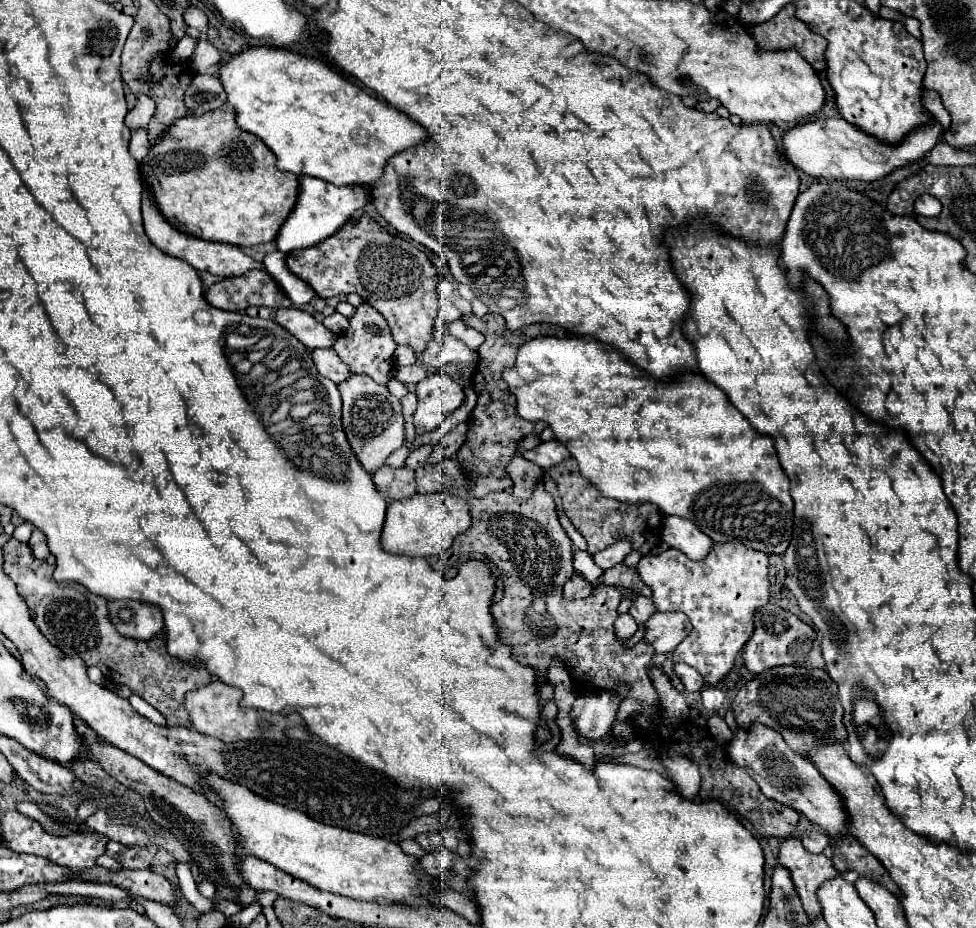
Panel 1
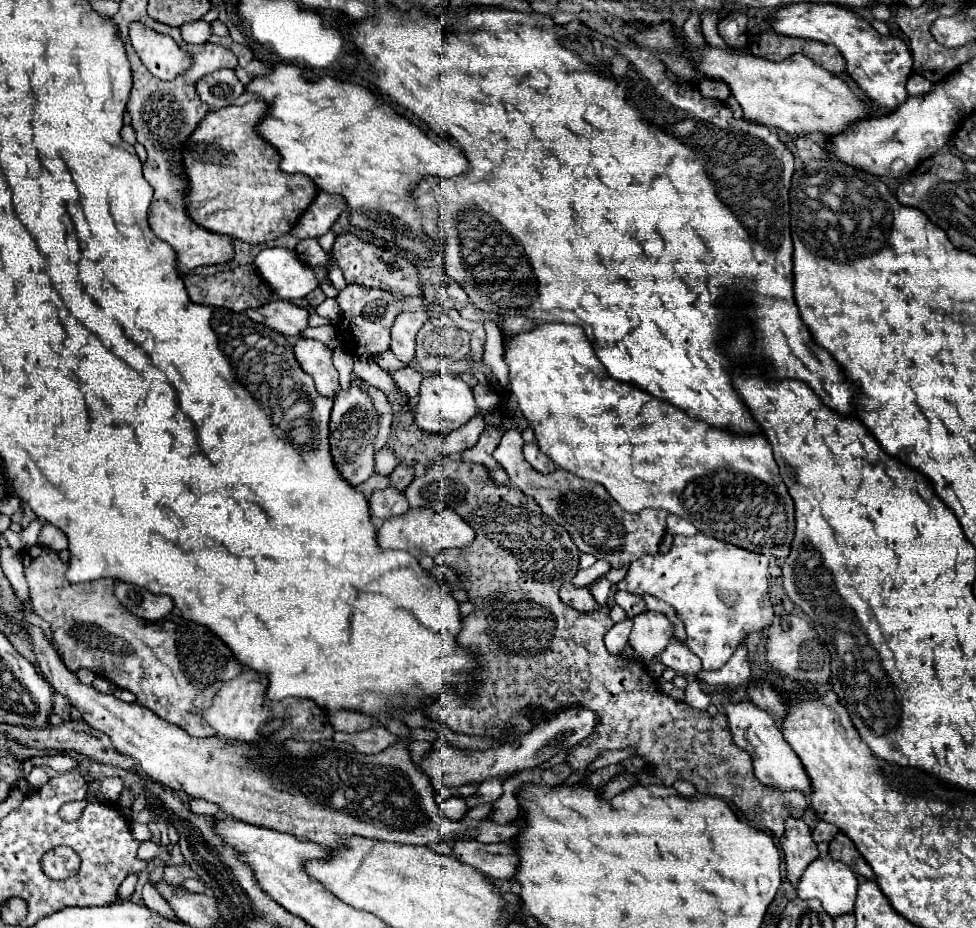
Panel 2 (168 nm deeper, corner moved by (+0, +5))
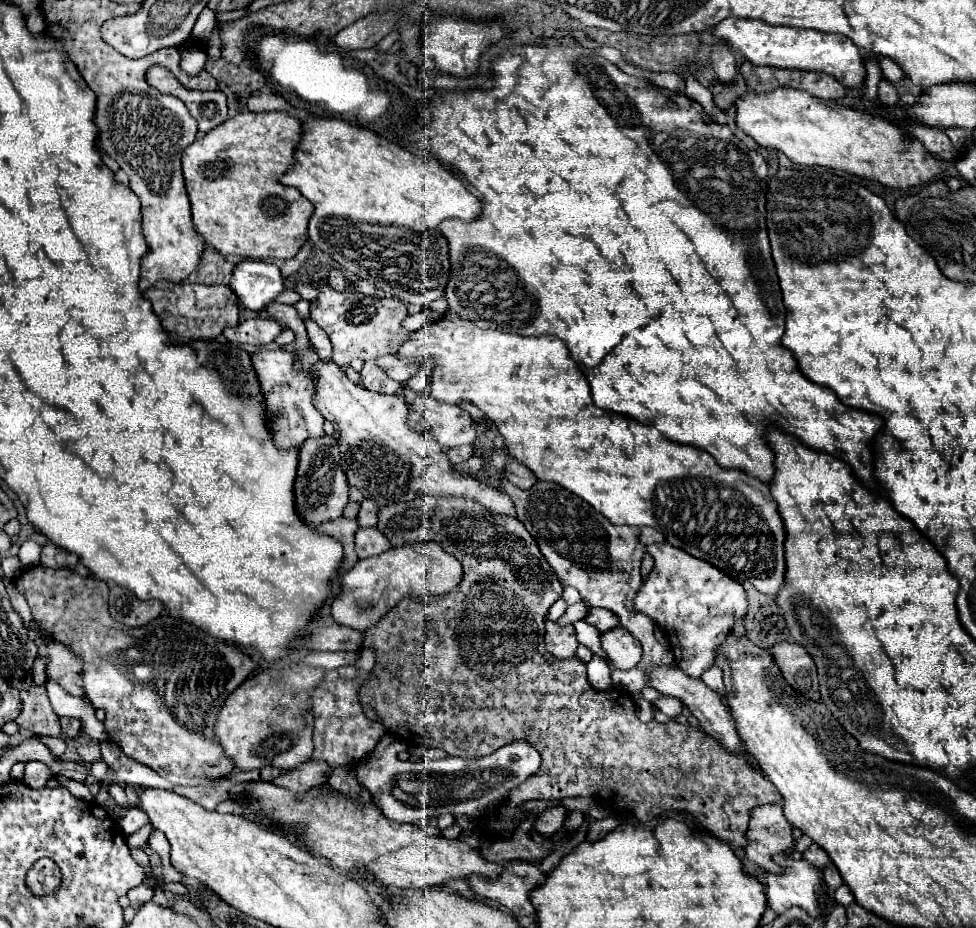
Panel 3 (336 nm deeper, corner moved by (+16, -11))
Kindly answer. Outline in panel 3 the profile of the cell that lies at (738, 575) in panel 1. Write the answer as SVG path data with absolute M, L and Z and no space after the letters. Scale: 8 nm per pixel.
M652 544L646 548L654 556L654 568L646 576L642 588L634 596L634 606L638 612L646 614L656 622L656 626L664 628L670 640L670 650L676 658L676 666L690 678L700 678L702 672L706 672L712 662L716 660L716 648L720 648L726 640L726 636L734 630L734 624L738 618L746 618L748 612L748 596L746 590L738 580L728 576L726 572L720 572L716 566L696 560L694 556L688 556L686 552L680 552L680 548L672 548L672 544Z

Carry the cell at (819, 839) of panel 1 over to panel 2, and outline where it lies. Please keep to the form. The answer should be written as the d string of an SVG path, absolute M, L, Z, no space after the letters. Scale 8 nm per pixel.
M820 820L820 822L816 824L816 828L812 830L812 836L814 836L814 842L828 842L828 840L832 840L832 836L834 836L836 832L838 832L836 826Z

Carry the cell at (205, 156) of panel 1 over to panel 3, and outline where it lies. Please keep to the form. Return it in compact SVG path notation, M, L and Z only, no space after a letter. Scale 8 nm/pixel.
M244 112L212 128L202 138L194 140L182 154L182 172L186 180L188 198L192 204L194 230L210 242L220 254L268 260L268 258L292 258L306 242L308 218L312 204L296 190L280 186L278 178L294 162L292 152L300 140L300 120L284 112Z

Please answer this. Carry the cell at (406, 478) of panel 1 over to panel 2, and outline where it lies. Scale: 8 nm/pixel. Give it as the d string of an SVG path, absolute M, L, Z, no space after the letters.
M386 488L380 492L374 492L368 500L370 504L370 514L372 514L372 522L376 522L376 526L392 516L402 516L404 512L408 512L408 502L404 498L402 492L394 490L394 488Z

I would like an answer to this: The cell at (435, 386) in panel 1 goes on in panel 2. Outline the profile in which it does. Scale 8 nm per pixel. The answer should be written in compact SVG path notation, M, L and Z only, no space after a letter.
M434 374L422 380L420 386L420 400L418 400L418 416L416 424L422 430L428 432L440 432L440 434L450 434L452 430L464 426L474 414L478 406L474 402L472 388L458 376L448 376L448 374Z

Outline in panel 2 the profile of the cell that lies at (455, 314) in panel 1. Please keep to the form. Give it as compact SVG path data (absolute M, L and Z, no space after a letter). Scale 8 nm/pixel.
M448 316L428 318L416 334L416 360L424 372L442 372L450 362L462 360L470 346L464 346L452 336L454 322Z

